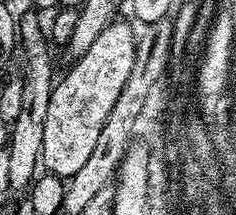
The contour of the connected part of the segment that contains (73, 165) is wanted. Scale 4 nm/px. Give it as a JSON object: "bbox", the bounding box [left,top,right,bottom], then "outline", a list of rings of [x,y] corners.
{"bbox":[40,22,136,178],"outline":[[[113,22],[107,25],[100,38],[92,42],[88,54],[81,56],[79,60],[73,61],[66,72],[66,77],[59,79],[54,85],[54,92],[48,102],[48,118],[44,118],[44,146],[40,164],[51,176],[69,178],[88,162],[92,150],[96,147],[96,138],[100,138],[100,130],[112,114],[112,106],[116,106],[116,98],[120,98],[120,90],[124,90],[124,82],[128,82],[128,74],[132,74],[132,62],[136,62],[136,32],[133,32],[126,24]]]}

